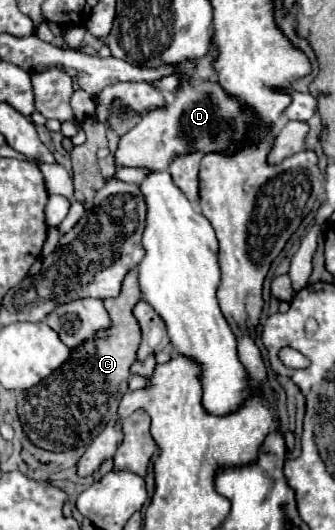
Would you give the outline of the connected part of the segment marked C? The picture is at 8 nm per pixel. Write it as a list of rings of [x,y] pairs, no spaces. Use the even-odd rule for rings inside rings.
[[[131,269],[123,281],[121,293],[115,299],[103,299],[111,321],[109,327],[71,349],[67,363],[55,369],[47,379],[17,393],[17,413],[33,445],[49,451],[69,451],[83,445],[99,425],[103,429],[105,423],[113,419],[121,397],[127,393],[129,369],[135,363],[141,341],[139,321],[133,315],[133,307],[139,301],[141,291],[137,285],[137,271]]]

